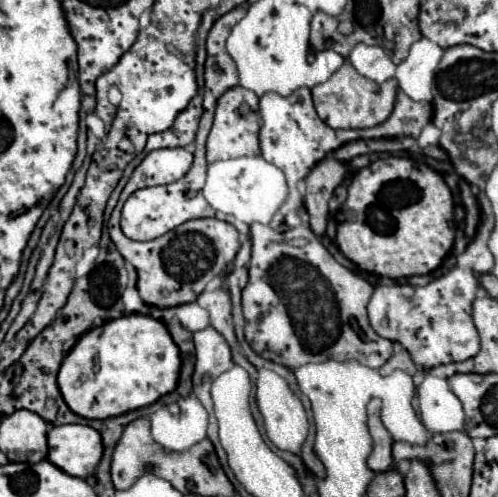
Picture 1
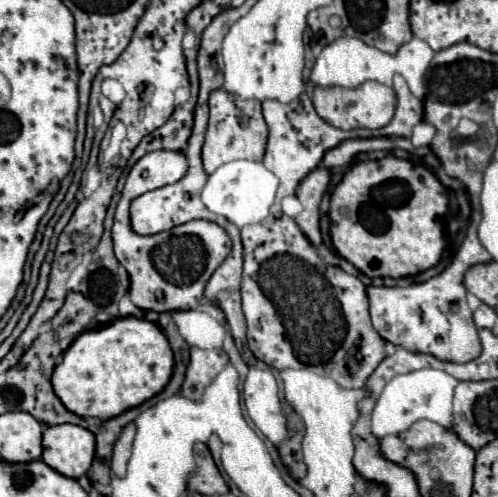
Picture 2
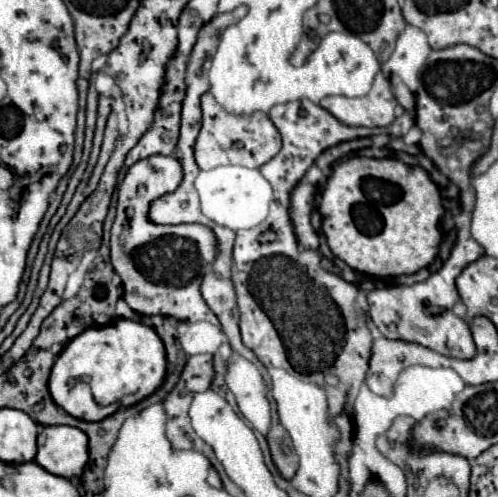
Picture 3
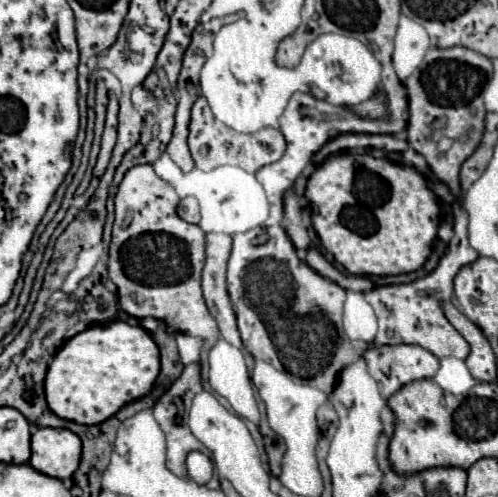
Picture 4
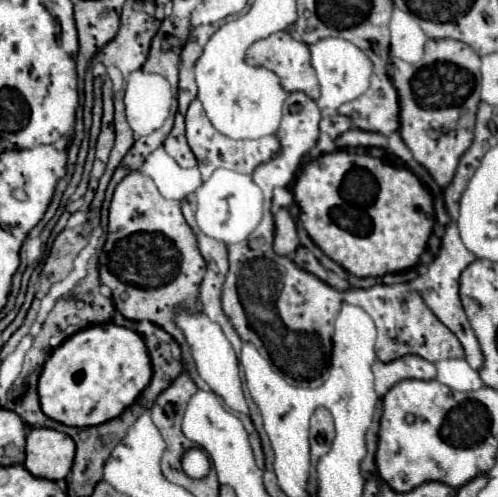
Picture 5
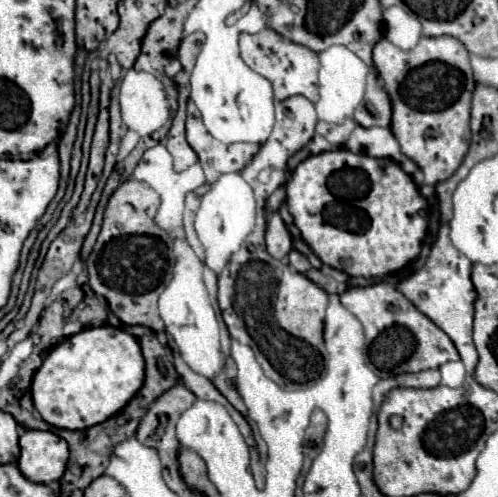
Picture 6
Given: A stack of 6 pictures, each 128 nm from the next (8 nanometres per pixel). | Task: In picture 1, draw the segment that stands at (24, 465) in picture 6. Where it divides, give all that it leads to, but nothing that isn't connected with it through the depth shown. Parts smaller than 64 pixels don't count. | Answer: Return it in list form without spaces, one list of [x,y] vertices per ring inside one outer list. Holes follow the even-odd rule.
[[[62,424],[48,432],[48,460],[70,476],[90,476],[102,452],[102,436],[92,426]]]

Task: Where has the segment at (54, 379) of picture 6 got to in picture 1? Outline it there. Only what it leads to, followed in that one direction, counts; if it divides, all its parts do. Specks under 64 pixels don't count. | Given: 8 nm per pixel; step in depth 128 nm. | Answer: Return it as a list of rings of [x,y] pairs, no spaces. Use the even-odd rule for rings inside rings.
[[[128,314],[80,336],[64,358],[58,386],[72,412],[104,420],[150,406],[160,396],[170,394],[178,384],[180,364],[180,348],[160,320],[144,314]]]

